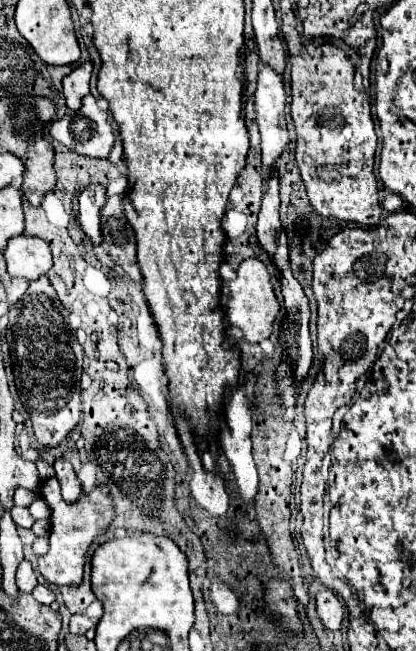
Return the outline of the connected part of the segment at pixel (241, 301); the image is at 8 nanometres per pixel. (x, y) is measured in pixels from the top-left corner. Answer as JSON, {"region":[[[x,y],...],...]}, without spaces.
{"region":[[[257,258],[243,260],[235,272],[235,280],[223,282],[223,296],[225,296],[225,292],[227,292],[227,300],[223,304],[223,312],[225,312],[227,324],[241,328],[243,338],[251,344],[269,338],[273,320],[279,314],[279,302],[273,292],[271,278],[269,278],[265,264],[261,264]]]}

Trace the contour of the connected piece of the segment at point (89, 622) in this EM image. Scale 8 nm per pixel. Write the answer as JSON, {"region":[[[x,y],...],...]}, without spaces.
{"region":[[[73,614],[69,630],[73,634],[85,634],[89,628],[95,628],[95,624],[97,624],[97,618],[89,618],[85,614]]]}

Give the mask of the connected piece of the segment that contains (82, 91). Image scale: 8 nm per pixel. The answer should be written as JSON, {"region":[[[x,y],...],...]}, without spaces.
{"region":[[[83,62],[79,68],[75,68],[71,74],[63,78],[63,94],[67,100],[67,108],[79,110],[81,108],[81,98],[89,94],[89,78],[91,78],[93,64]]]}

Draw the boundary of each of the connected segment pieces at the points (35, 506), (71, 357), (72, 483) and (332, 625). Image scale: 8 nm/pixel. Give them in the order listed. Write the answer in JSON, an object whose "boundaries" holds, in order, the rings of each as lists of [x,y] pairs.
{"boundaries":[[[[36,498],[34,502],[29,506],[32,516],[36,519],[49,519],[51,516],[51,511],[49,506],[43,498]]],[[[47,276],[31,282],[27,292],[9,308],[5,338],[11,346],[11,364],[17,392],[33,420],[41,446],[57,446],[77,426],[81,416],[81,364],[83,348],[67,322],[69,312],[57,298]]],[[[61,456],[61,458],[55,460],[53,468],[55,468],[57,480],[59,480],[61,490],[63,490],[63,498],[67,502],[75,502],[79,498],[79,494],[81,494],[81,482],[79,482],[79,478],[77,478],[71,462],[65,456]]],[[[323,590],[317,594],[317,614],[329,630],[339,630],[343,620],[343,606],[335,592]]]]}

